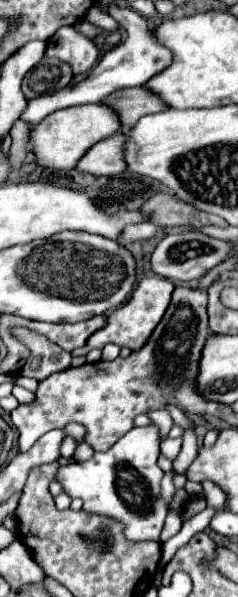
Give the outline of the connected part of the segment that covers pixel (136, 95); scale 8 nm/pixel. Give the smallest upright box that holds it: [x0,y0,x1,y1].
[105,87,169,129]

